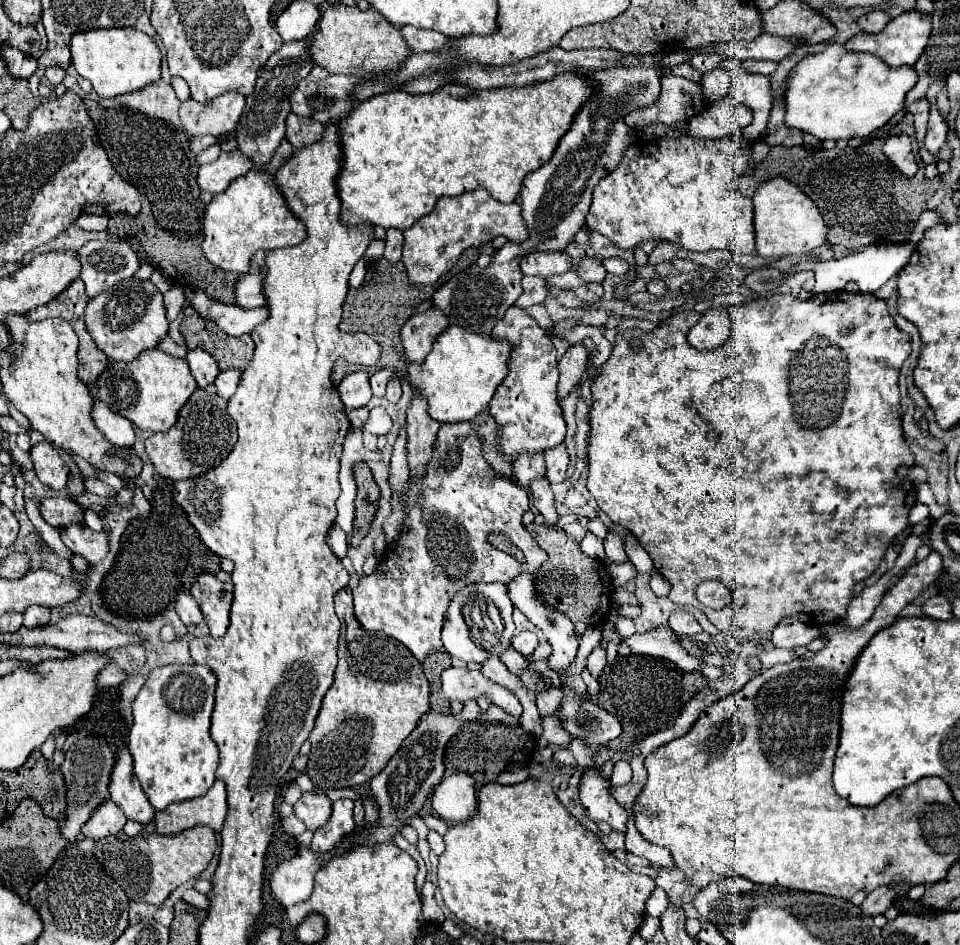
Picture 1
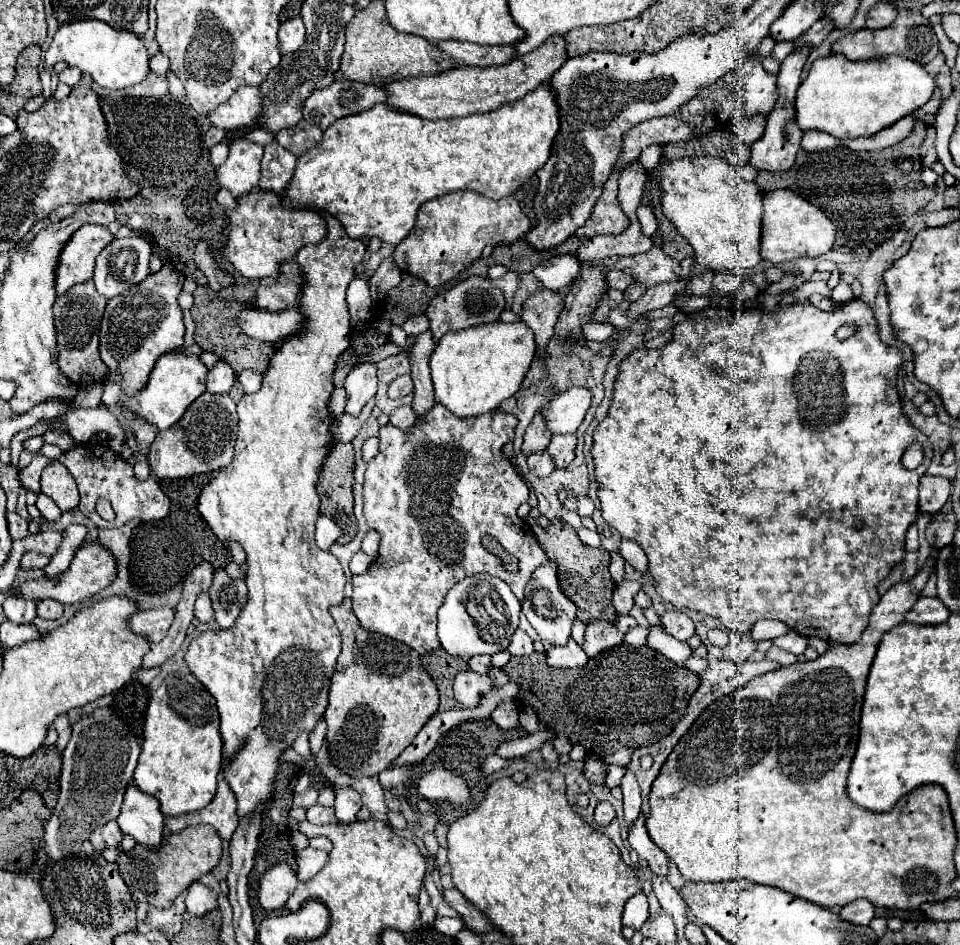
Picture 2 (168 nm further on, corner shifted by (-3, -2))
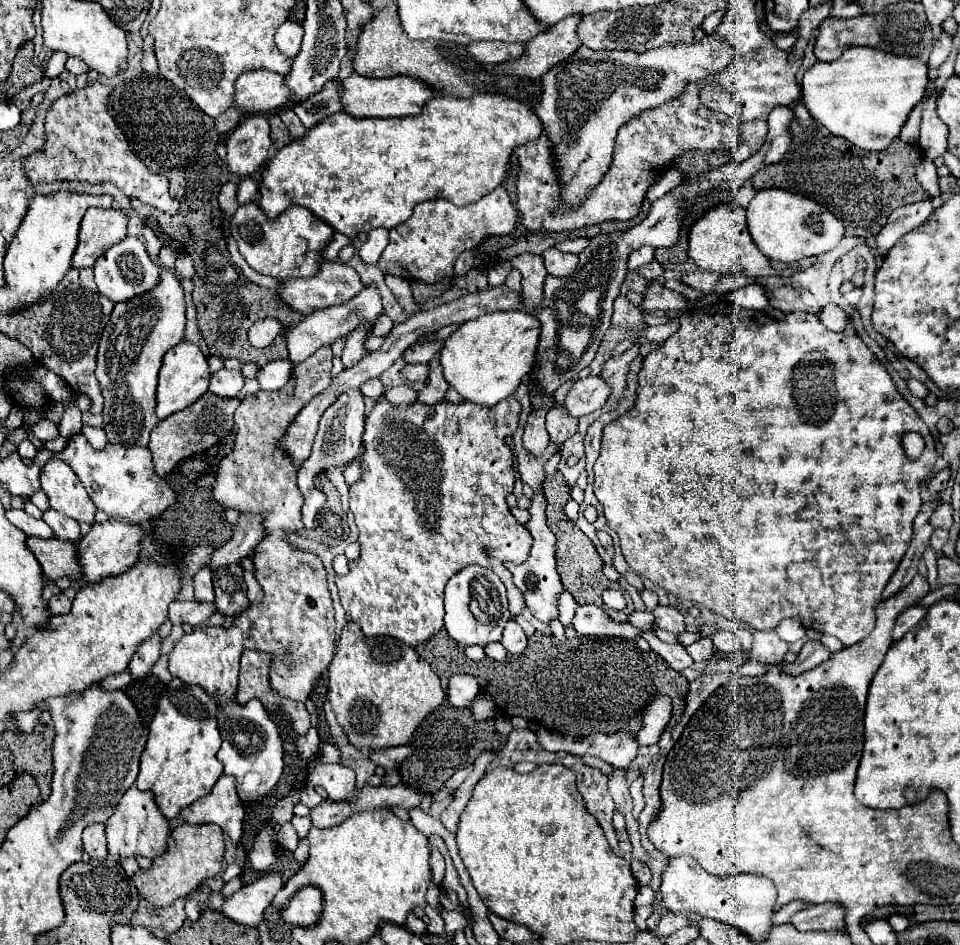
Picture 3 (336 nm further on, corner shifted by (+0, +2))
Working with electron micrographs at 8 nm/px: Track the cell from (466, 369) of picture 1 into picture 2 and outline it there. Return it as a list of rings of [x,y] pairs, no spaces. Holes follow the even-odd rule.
[[[496,320],[446,334],[430,358],[436,402],[444,404],[456,416],[478,416],[496,410],[504,400],[520,390],[522,380],[530,370],[534,350],[534,334],[520,320]]]

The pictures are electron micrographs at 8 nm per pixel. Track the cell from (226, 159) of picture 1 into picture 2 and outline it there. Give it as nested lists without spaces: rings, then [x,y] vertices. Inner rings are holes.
[[[234,140],[230,144],[228,160],[216,170],[220,186],[228,188],[234,196],[242,196],[256,188],[260,180],[260,160],[264,148],[250,140]]]

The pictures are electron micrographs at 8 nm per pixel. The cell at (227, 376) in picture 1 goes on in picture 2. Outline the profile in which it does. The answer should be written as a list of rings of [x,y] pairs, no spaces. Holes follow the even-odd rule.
[[[246,370],[238,376],[238,382],[242,384],[244,392],[246,394],[252,394],[252,392],[258,392],[260,386],[262,386],[262,374],[254,372],[254,370]]]

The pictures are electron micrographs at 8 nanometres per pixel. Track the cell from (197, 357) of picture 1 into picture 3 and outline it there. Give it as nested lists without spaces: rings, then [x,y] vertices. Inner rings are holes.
[[[221,368],[217,372],[211,374],[211,382],[209,382],[209,390],[217,396],[223,398],[233,398],[239,394],[243,386],[243,374],[239,370],[227,370]]]

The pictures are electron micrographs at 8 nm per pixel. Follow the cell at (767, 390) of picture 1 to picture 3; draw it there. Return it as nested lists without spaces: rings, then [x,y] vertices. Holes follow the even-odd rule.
[[[719,300],[705,308],[685,310],[679,316],[679,330],[643,358],[637,380],[639,388],[633,408],[603,428],[601,454],[593,466],[595,496],[603,506],[609,528],[613,528],[621,540],[621,550],[631,570],[671,592],[679,600],[680,608],[688,609],[692,603],[697,605],[702,620],[707,618],[703,620],[707,623],[712,623],[717,617],[715,614],[719,614],[755,630],[771,630],[785,618],[797,618],[803,628],[831,634],[839,638],[843,646],[861,642],[873,630],[873,608],[881,602],[885,584],[909,548],[913,518],[921,508],[921,482],[931,474],[937,450],[927,424],[897,392],[877,356],[861,342],[853,320],[849,318],[847,328],[835,334],[809,312],[789,312],[783,320],[775,320],[767,312],[745,310],[733,306],[729,300]],[[909,430],[921,432],[927,444],[917,462],[907,460],[901,446],[901,438]]]

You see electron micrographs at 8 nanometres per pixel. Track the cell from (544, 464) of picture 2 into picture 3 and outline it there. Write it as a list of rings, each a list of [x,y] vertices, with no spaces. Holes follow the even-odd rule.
[[[537,410],[531,412],[527,422],[525,422],[525,432],[523,432],[523,448],[533,454],[535,458],[541,456],[549,444],[549,434],[545,430],[545,414],[547,410]]]

